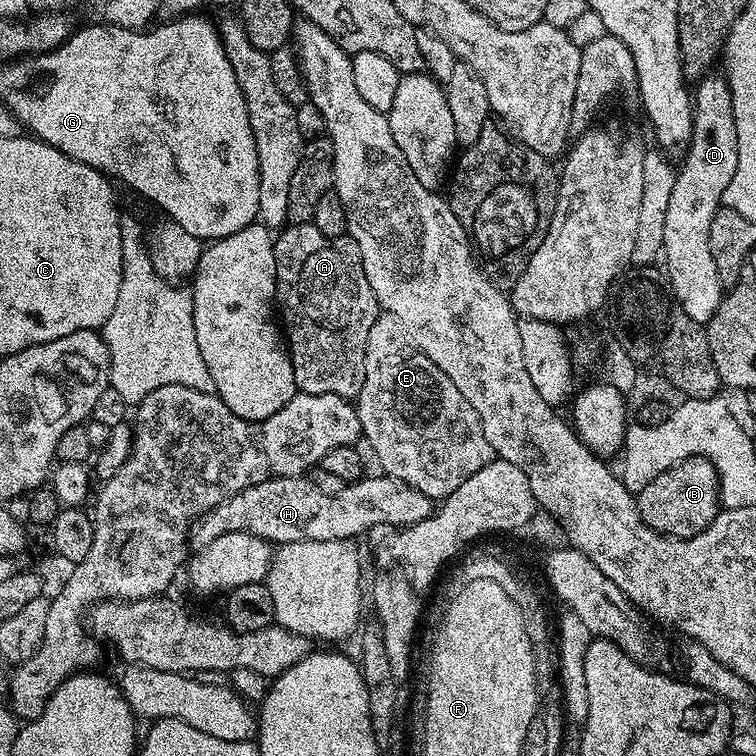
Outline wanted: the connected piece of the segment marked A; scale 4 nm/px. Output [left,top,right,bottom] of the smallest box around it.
[272,222,382,397]

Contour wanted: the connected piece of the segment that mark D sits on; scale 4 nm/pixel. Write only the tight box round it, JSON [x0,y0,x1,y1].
[662,74,738,322]

